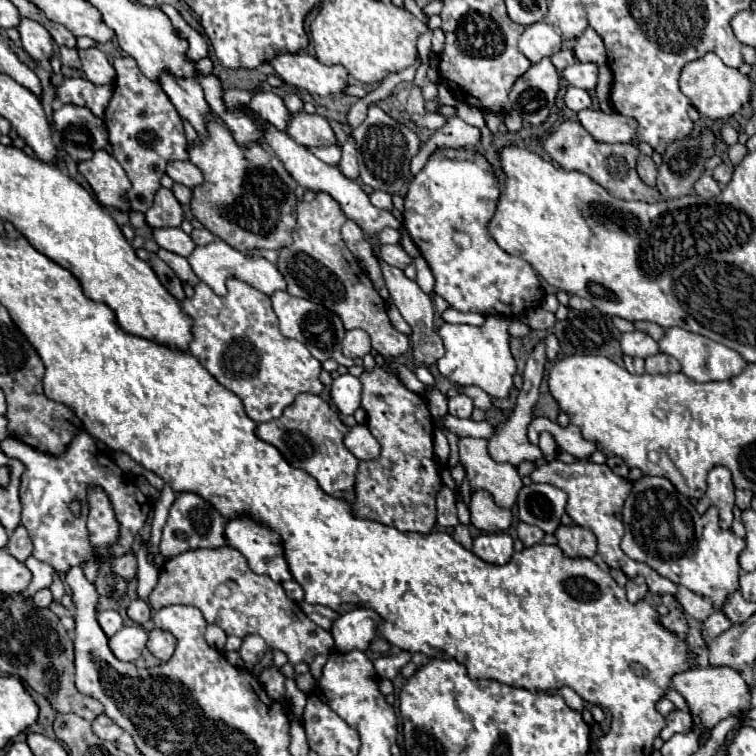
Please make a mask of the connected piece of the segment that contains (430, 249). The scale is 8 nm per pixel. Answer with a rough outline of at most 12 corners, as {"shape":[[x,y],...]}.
{"shape":[[438,149],[404,223],[452,309],[518,317],[534,269],[486,221],[500,179],[482,155]]}

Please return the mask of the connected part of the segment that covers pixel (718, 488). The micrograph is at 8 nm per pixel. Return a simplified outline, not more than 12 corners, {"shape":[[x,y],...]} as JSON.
{"shape":[[712,467],[696,509],[720,511],[722,529],[732,525],[734,483],[726,467]]}

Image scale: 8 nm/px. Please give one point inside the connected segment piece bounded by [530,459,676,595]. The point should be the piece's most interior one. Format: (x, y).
(594, 492)

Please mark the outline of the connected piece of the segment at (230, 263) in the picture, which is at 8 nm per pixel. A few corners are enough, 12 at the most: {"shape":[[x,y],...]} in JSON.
{"shape":[[214,239],[188,263],[218,295],[238,277],[264,295],[286,289],[274,263]]}

